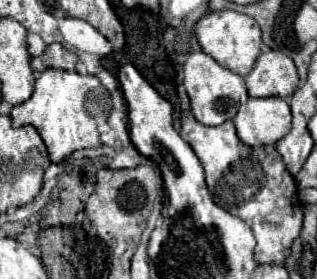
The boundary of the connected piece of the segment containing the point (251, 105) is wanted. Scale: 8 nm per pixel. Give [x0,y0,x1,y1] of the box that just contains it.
[234,99,290,147]

